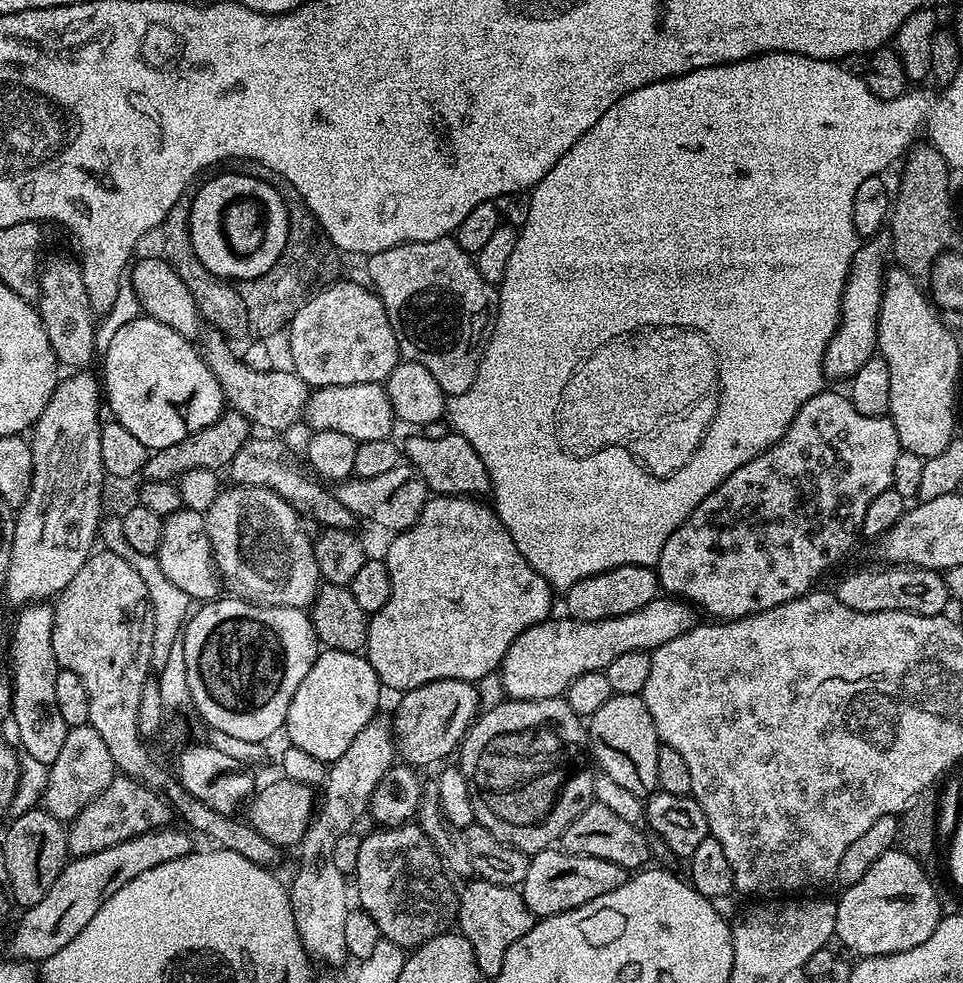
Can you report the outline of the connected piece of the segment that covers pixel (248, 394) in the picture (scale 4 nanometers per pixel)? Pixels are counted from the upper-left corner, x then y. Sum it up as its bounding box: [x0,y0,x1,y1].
[203,330,310,434]

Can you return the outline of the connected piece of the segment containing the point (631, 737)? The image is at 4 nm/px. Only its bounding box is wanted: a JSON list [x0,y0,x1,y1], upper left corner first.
[586,694,662,798]

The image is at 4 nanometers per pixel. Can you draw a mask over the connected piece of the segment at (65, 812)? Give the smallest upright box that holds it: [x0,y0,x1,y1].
[44,724,117,822]

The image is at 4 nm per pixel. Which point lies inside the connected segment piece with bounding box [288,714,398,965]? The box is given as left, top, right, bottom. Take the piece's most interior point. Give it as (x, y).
(319, 893)

